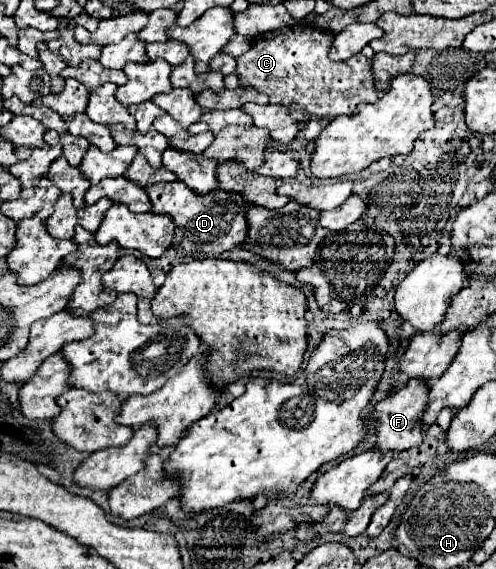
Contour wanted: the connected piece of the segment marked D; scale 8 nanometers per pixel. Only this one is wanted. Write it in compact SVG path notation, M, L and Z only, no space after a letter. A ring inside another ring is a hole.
M181 181L151 185L145 191L151 199L153 213L173 217L177 229L171 247L177 251L179 257L195 257L195 259L215 257L223 251L241 245L243 239L247 237L247 219L245 219L247 205L239 193L225 193L221 189L215 189L213 193L197 195L189 191L187 185L183 185ZM179 229L183 233L181 243L179 243Z

